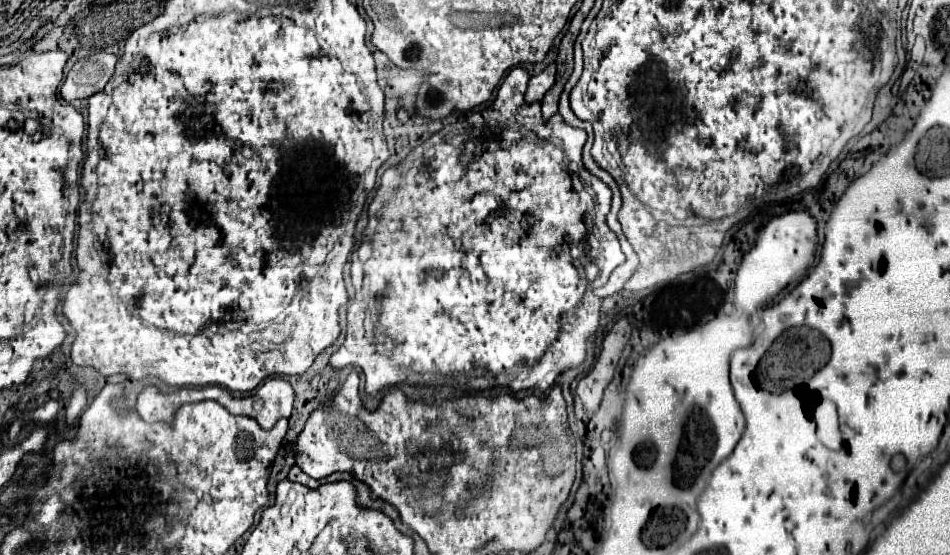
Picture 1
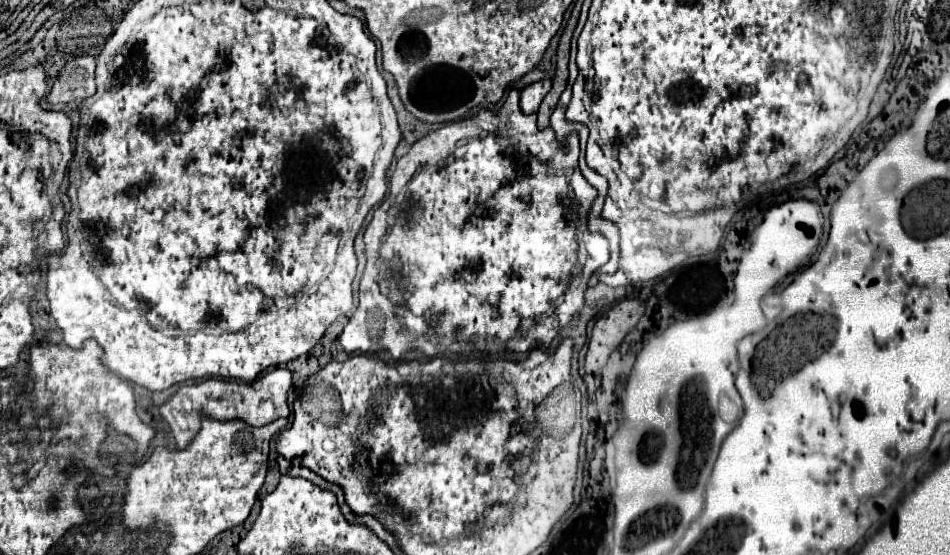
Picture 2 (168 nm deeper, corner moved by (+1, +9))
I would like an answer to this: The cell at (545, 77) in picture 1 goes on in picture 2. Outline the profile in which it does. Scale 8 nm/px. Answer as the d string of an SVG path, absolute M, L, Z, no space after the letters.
M543 78L535 84L529 84L527 88L521 90L521 100L519 100L519 106L521 106L521 112L523 114L535 114L539 110L539 104L541 100L545 98L545 94L551 90L551 80L549 78Z

